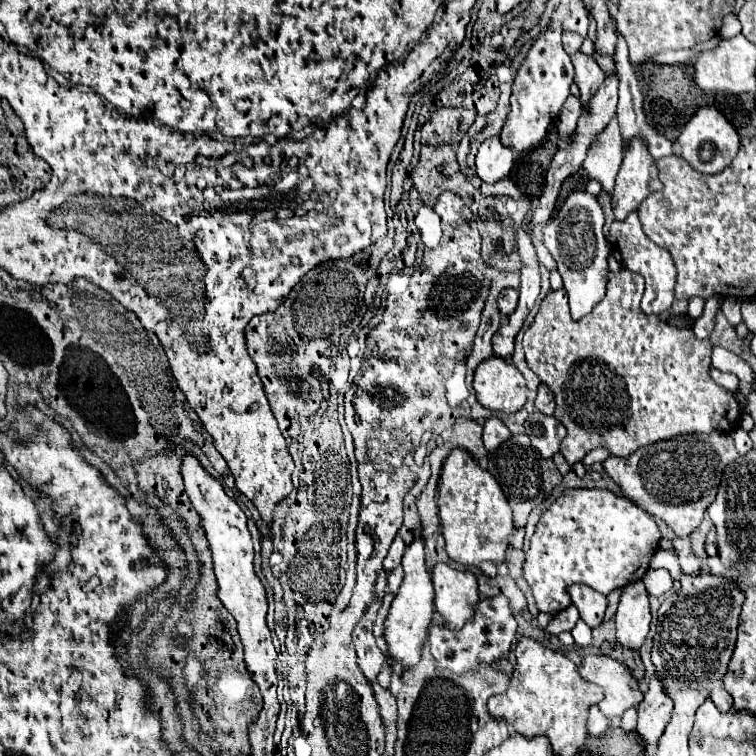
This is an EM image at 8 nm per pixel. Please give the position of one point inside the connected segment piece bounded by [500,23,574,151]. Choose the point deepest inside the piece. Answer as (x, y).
(542, 83)

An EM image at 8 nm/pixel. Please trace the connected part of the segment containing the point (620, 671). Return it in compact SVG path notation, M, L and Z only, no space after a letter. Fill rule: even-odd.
M586 655L578 671L582 679L604 689L604 699L598 707L608 719L622 717L628 707L636 707L642 701L638 681L630 675L630 669L612 657Z

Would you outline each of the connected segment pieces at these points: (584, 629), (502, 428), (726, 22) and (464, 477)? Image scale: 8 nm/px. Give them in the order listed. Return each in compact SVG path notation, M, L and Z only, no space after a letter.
M581 619L571 631L575 644L585 646L592 641L592 629Z
M490 417L484 423L484 445L488 451L494 451L508 437L510 437L510 431L498 417Z
M734 13L726 15L720 27L719 35L723 39L728 39L741 33L741 24Z
M454 449L450 453L442 467L440 479L442 483L438 489L438 509L442 535L446 539L446 553L456 563L478 567L488 577L496 577L514 533L512 509L498 481L494 481L494 477L490 477L490 473L484 471L464 449Z

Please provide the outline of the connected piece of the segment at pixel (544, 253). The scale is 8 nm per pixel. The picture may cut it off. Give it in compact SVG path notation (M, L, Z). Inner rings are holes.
M534 239L534 245L536 245L536 253L538 253L538 261L546 267L546 269L556 269L556 261L552 259L552 255L548 253L548 249L544 247L544 243L542 241L538 241L538 239Z

